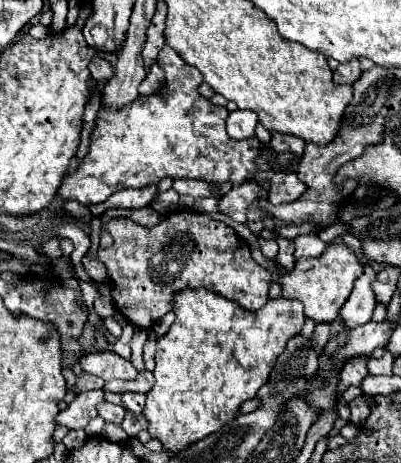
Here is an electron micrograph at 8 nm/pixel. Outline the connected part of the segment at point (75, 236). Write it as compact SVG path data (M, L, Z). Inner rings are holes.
M72 224L49 226L50 231L58 236L70 239L74 244L74 251L70 256L76 275L87 283L93 283L92 279L84 271L82 258L91 246L91 239L80 228Z

